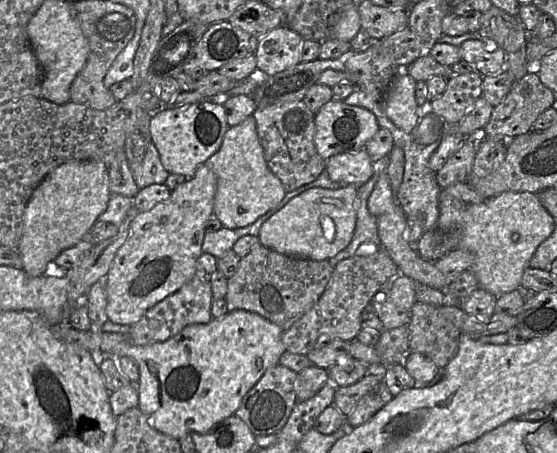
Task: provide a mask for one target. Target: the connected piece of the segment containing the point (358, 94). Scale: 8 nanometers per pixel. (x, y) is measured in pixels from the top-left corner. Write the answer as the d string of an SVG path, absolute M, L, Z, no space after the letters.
M361 90L354 91L344 100L334 98L333 100L362 107L372 112L376 116L378 125L391 132L394 145L400 147L404 152L403 181L397 191L397 202L401 206L407 219L423 219L424 230L429 230L436 223L439 216L439 197L442 189L436 181L436 174L429 168L429 161L433 152L438 148L441 138L429 145L418 144L412 133L401 130L387 117L383 106L383 99L372 99Z

